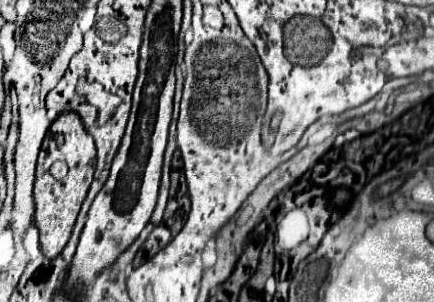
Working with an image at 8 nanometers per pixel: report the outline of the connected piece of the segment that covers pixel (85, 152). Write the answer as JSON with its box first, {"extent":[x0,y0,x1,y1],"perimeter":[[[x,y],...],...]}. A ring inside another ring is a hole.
{"extent":[34,113,96,259],"perimeter":[[[64,113],[52,123],[42,143],[38,165],[36,165],[36,181],[34,181],[34,205],[36,205],[34,223],[40,231],[40,249],[46,259],[58,257],[58,253],[62,253],[62,249],[66,247],[66,241],[70,239],[76,217],[80,213],[80,205],[90,189],[94,165],[96,165],[94,139],[86,133],[86,129],[82,129],[82,121],[78,121],[74,113]],[[58,159],[66,161],[68,165],[68,175],[60,181],[56,181],[50,175],[50,165]]]}

